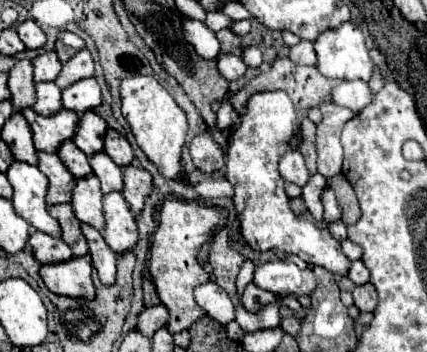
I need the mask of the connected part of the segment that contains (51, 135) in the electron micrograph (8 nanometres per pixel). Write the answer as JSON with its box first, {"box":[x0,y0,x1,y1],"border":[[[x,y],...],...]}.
{"box":[20,108,78,152],"border":[[[32,108],[20,110],[24,118],[28,120],[32,134],[34,134],[34,148],[42,152],[56,152],[60,142],[72,138],[76,130],[76,118],[78,114],[72,114],[72,110],[60,110],[54,116],[40,116]]]}

